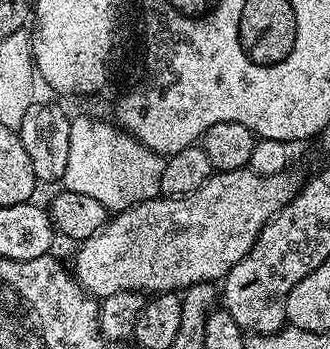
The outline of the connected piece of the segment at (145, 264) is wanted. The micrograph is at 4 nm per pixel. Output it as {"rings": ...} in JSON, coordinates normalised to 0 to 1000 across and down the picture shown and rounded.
{"rings":[[[758,479],[648,493],[639,513],[573,562],[448,573],[358,605],[285,676],[230,702],[233,736],[215,754],[215,777],[236,814],[285,854],[364,837],[545,840],[594,814],[679,805],[685,785],[755,725],[815,628],[900,564],[906,516],[888,501],[870,490],[800,504]]]}

